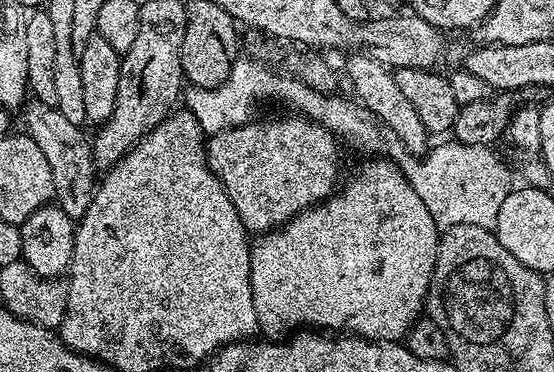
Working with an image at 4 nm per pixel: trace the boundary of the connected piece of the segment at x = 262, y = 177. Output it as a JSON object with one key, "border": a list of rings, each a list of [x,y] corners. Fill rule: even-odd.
{"border":[[[290,116],[294,117],[278,117],[275,121],[251,119],[235,129],[213,134],[206,145],[206,159],[210,162],[210,169],[220,179],[228,199],[232,199],[247,234],[261,235],[285,225],[297,213],[325,201],[339,184],[339,138],[308,117]]]}

